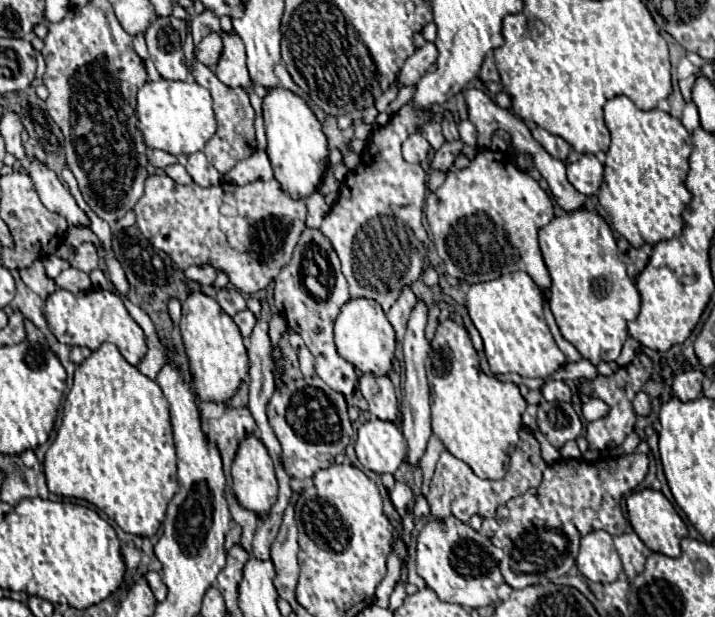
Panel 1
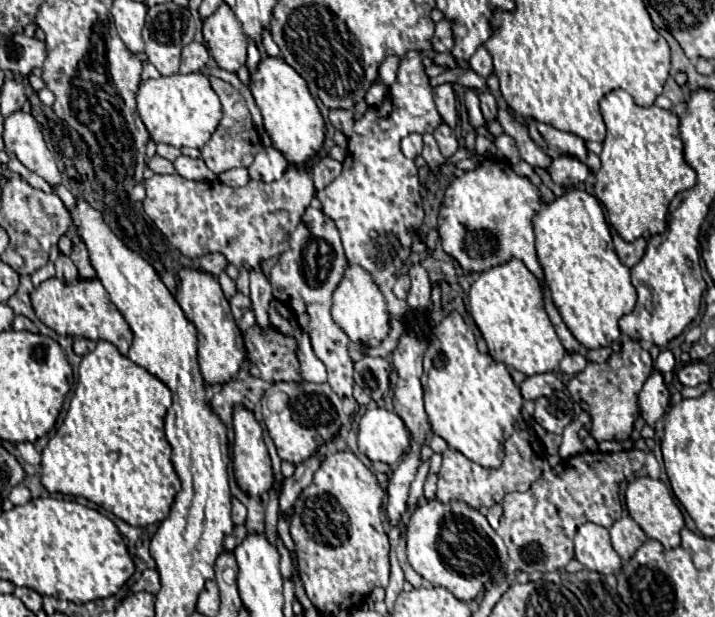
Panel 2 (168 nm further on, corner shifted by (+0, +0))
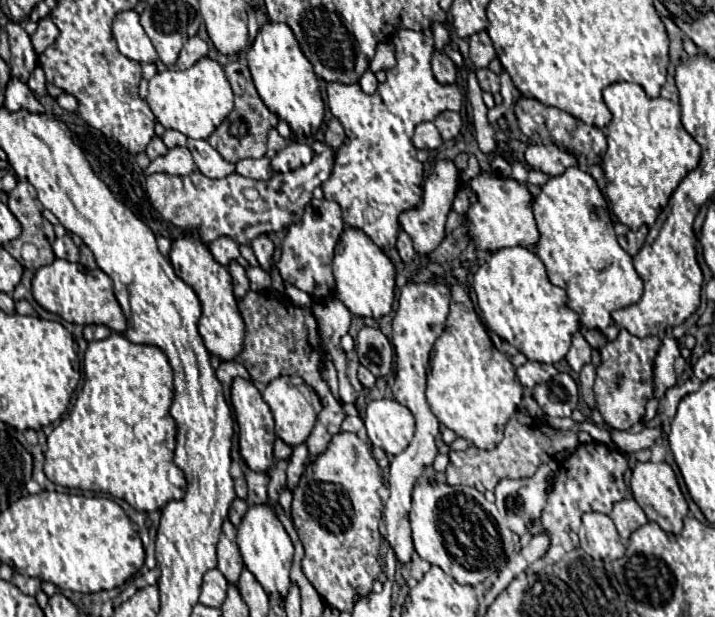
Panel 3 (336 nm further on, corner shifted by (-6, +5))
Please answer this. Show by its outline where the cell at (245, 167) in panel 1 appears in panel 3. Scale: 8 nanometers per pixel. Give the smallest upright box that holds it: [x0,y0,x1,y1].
[270,140,314,172]

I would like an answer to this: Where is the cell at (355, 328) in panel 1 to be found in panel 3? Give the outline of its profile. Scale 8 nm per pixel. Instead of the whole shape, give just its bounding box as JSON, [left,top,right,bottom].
[334,228,394,320]

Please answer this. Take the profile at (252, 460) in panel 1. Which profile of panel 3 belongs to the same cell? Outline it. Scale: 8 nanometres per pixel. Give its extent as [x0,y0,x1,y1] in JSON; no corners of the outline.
[232,378,276,472]

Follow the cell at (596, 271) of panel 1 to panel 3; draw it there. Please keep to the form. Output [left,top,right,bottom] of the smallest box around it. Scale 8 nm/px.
[532,168,642,330]

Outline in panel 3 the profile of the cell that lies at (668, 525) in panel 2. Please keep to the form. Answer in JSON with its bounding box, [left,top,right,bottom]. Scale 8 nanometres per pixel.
[630,462,688,534]

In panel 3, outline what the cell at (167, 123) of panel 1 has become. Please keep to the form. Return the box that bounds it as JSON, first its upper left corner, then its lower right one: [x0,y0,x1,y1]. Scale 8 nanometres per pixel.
[146,58,234,140]

